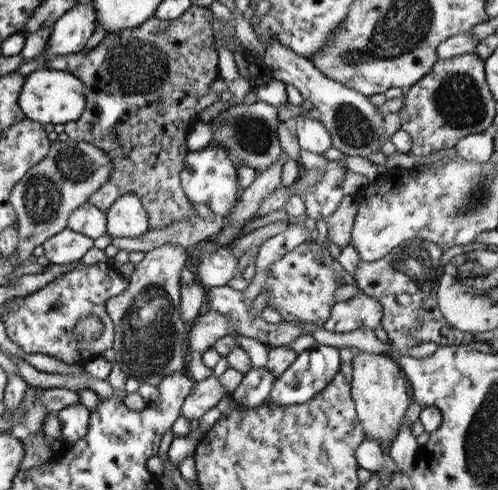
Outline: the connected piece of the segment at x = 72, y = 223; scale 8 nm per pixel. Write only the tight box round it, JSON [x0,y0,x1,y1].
[66,201,106,240]

